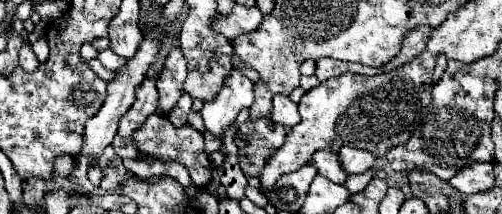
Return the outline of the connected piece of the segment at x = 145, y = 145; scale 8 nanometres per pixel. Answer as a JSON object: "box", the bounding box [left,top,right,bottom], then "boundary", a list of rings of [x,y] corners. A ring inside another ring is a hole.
{"box":[132,114,212,188],"boundary":[[[152,114],[152,118],[148,118],[144,122],[144,126],[140,126],[140,130],[136,130],[132,134],[132,138],[134,138],[134,146],[138,148],[140,158],[160,160],[160,162],[178,162],[188,168],[192,184],[196,188],[206,188],[210,184],[212,168],[210,168],[210,160],[204,152],[204,136],[202,136],[202,132],[194,130],[190,124],[182,126],[182,128],[174,128],[164,116]]]}

